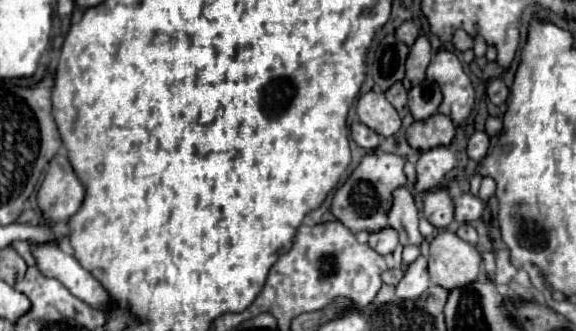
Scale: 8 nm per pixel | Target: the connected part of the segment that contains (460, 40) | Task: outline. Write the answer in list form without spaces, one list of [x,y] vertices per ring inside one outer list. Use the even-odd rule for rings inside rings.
[[[457,31],[455,37],[453,37],[453,47],[463,53],[467,49],[473,49],[473,39],[465,31]]]

